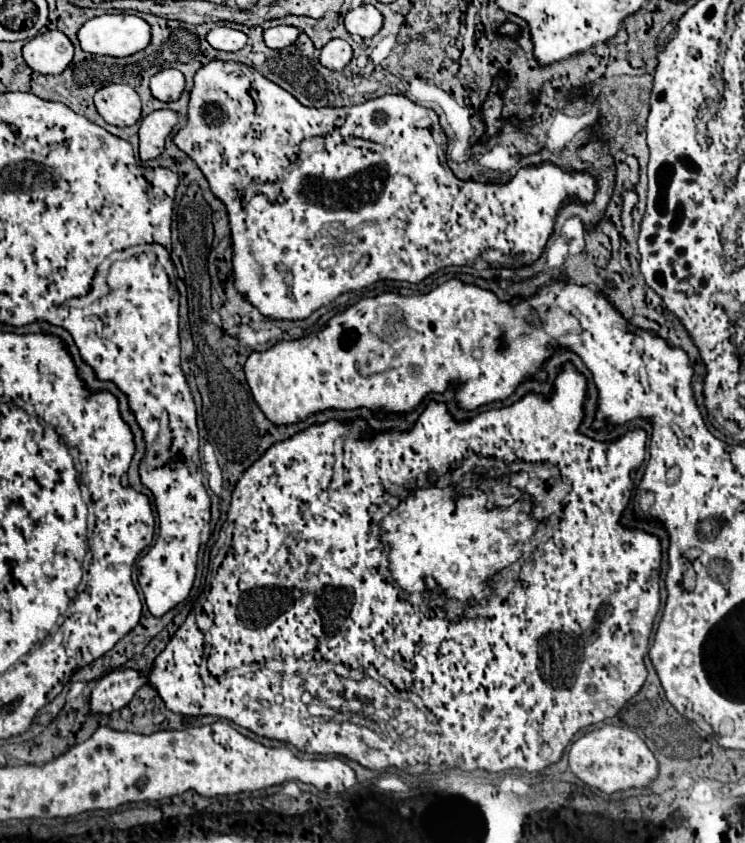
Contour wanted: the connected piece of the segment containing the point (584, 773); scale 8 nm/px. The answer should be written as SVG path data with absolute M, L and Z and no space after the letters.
M606 724L586 732L572 744L568 756L574 776L604 794L614 794L630 788L646 788L658 778L658 760L654 752L636 732L626 726Z

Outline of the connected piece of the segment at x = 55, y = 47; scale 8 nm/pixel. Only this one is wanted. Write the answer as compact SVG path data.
M60 30L34 36L22 48L28 66L40 74L62 74L74 58L74 46Z

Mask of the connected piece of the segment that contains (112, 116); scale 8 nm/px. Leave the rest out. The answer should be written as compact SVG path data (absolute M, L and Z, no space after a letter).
M110 84L94 94L100 116L114 126L132 126L140 120L140 98L128 84Z

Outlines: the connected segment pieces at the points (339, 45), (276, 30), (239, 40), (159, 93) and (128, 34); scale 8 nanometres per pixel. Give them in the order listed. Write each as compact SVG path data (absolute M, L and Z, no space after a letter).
M330 40L320 50L320 62L330 70L342 70L352 60L352 48L346 40Z
M274 26L274 28L264 30L264 42L268 48L282 50L282 48L294 44L298 34L300 34L300 30L294 26Z
M216 26L208 32L206 40L210 42L212 48L226 50L226 52L236 52L236 50L242 50L246 46L248 36L240 30L230 28L230 26Z
M162 70L150 80L152 96L160 102L174 102L184 92L184 76L178 70Z
M104 14L84 24L78 40L90 54L130 56L150 44L150 24L136 14Z

